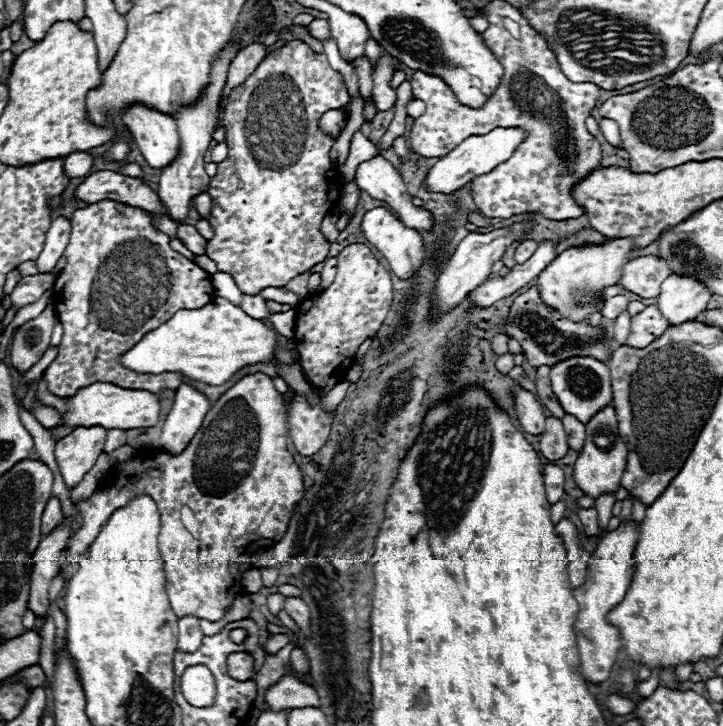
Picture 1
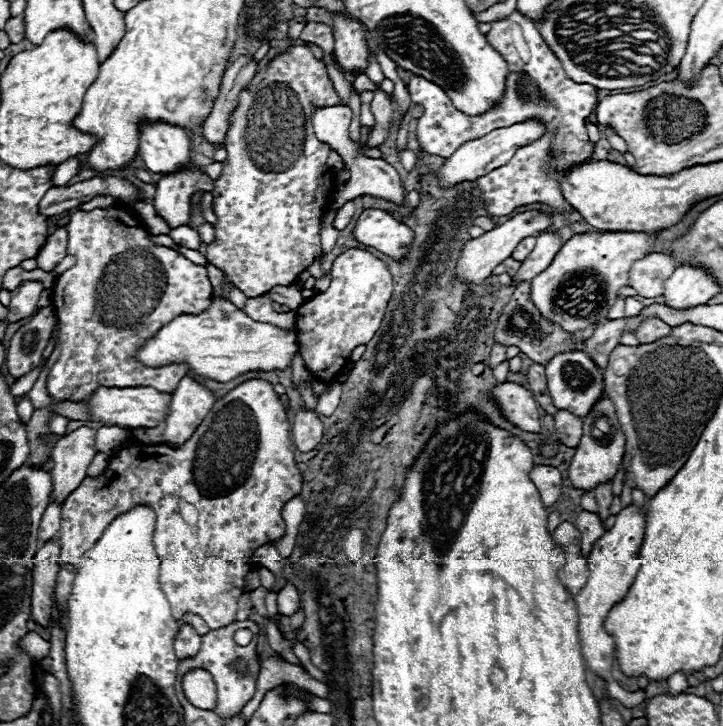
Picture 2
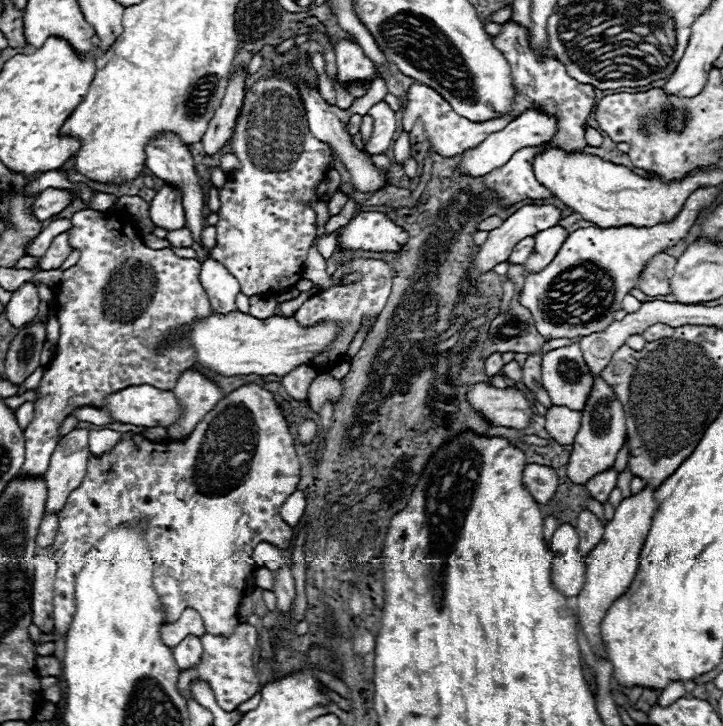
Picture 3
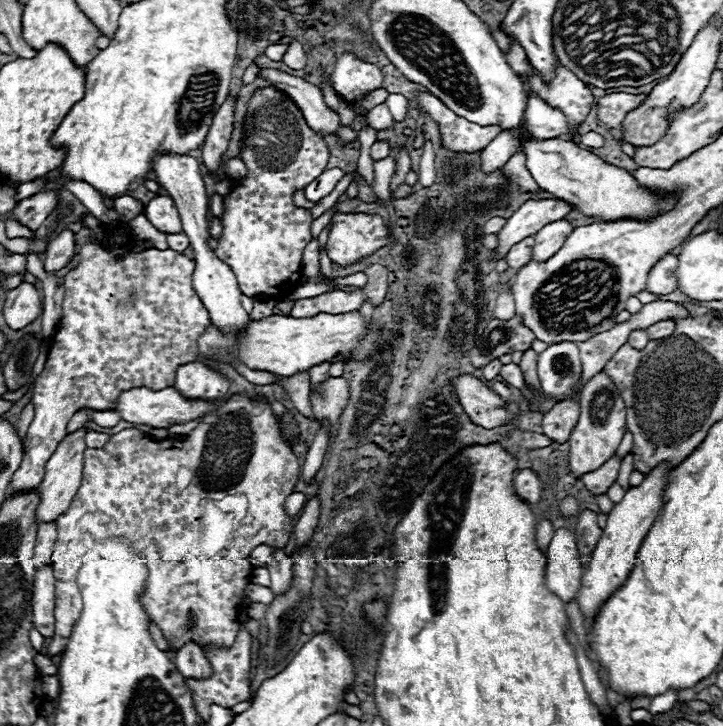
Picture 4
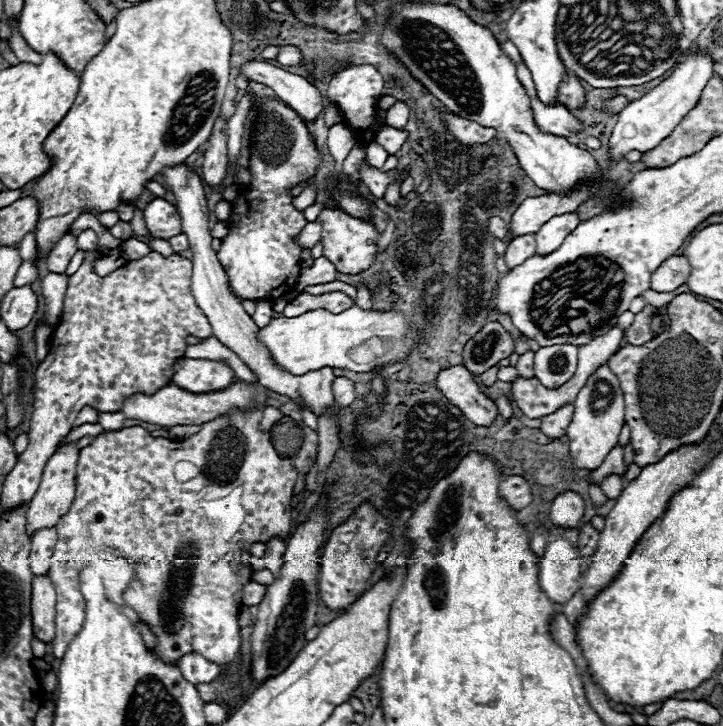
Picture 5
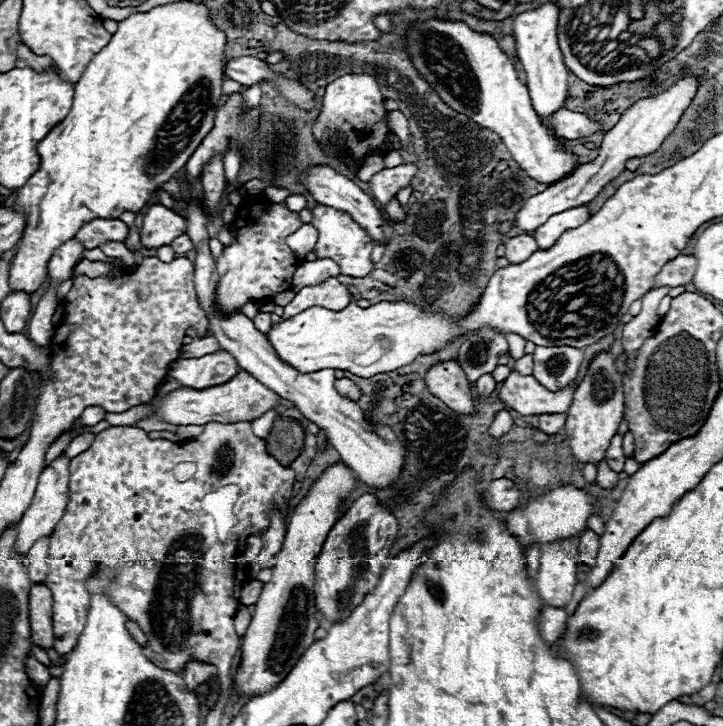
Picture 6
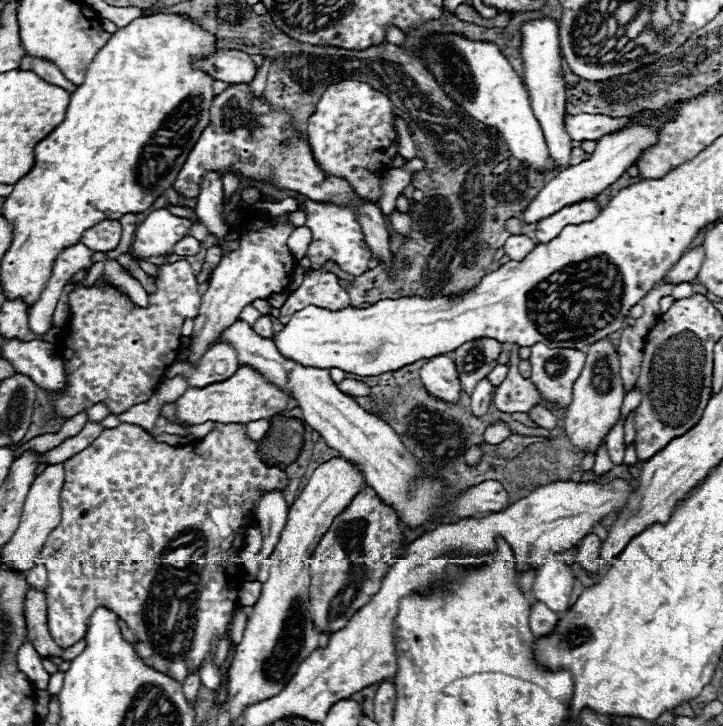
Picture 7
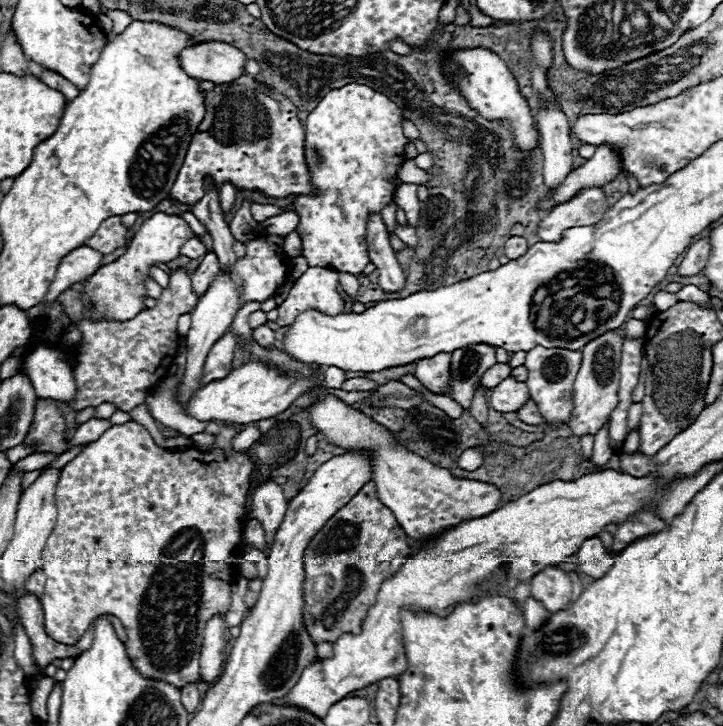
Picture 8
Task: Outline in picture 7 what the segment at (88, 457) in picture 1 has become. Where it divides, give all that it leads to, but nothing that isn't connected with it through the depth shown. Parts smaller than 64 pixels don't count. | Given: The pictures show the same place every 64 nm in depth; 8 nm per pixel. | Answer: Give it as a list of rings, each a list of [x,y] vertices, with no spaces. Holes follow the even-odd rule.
[[[54,464],[48,466],[30,486],[22,514],[20,514],[20,524],[12,536],[12,540],[4,546],[2,550],[2,562],[12,568],[14,572],[28,572],[34,566],[34,560],[38,552],[42,550],[48,534],[58,526],[60,522],[60,488],[64,484],[64,464]]]

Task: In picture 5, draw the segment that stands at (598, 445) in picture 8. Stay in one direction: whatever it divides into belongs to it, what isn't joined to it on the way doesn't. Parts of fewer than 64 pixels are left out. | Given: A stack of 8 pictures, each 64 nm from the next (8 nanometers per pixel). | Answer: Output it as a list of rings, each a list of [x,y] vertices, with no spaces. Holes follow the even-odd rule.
[[[606,476],[600,482],[600,490],[608,496],[608,498],[618,498],[622,492],[624,484],[622,484],[622,476]]]

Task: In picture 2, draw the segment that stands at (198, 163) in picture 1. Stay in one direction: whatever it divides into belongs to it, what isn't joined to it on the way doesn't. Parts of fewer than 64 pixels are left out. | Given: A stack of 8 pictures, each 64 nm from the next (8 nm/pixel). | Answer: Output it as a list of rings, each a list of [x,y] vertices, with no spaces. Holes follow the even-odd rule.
[[[194,166],[178,174],[166,174],[158,180],[152,206],[156,214],[170,226],[178,228],[190,220],[190,196],[198,190],[212,192],[214,180],[200,174]]]

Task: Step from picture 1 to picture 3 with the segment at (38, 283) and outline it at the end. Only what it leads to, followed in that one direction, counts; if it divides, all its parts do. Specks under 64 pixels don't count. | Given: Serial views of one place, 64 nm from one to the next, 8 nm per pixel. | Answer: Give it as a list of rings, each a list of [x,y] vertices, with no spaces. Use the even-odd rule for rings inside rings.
[[[24,282],[18,290],[12,292],[10,302],[4,306],[4,314],[14,328],[22,328],[24,324],[32,322],[38,316],[38,306],[40,306],[40,298],[36,286]]]

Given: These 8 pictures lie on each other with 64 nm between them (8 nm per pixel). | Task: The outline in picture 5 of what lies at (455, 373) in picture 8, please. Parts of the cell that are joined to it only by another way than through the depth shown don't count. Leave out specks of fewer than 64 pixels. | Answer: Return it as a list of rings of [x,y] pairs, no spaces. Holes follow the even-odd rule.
[[[486,322],[484,328],[468,340],[464,346],[464,366],[472,376],[498,366],[502,358],[508,358],[514,352],[514,340],[498,322]]]

